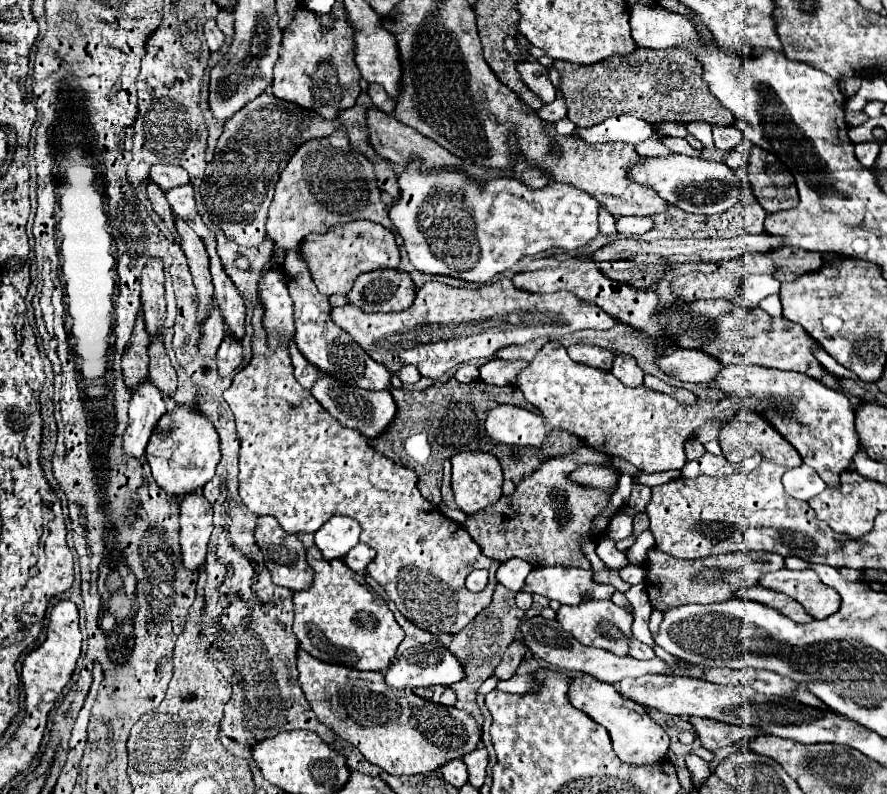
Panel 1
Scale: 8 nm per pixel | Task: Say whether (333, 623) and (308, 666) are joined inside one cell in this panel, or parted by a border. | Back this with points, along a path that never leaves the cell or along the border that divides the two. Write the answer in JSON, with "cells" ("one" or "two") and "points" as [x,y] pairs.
{"cells":"two","points":[[300,648],[307,651],[311,657],[315,657],[315,659],[325,663],[343,665],[343,667],[357,669],[357,671],[383,673]]}

